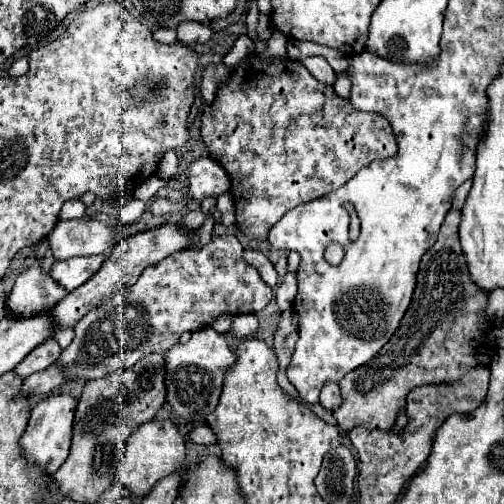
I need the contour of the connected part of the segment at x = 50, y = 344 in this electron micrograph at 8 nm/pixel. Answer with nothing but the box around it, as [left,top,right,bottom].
[13,339,61,379]

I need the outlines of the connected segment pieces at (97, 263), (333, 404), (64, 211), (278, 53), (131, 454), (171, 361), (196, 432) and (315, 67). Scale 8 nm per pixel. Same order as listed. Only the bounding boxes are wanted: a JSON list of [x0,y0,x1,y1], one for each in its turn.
[[49,255,103,291],[321,383,343,411],[59,199,87,219],[261,31,287,57],[115,419,185,497],[165,327,235,423],[189,425,217,445],[301,55,335,85]]

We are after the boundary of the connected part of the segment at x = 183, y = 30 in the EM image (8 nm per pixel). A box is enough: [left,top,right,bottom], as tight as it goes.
[177,21,213,45]

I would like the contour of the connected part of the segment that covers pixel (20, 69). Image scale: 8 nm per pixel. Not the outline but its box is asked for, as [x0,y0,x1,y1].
[9,57,29,77]

